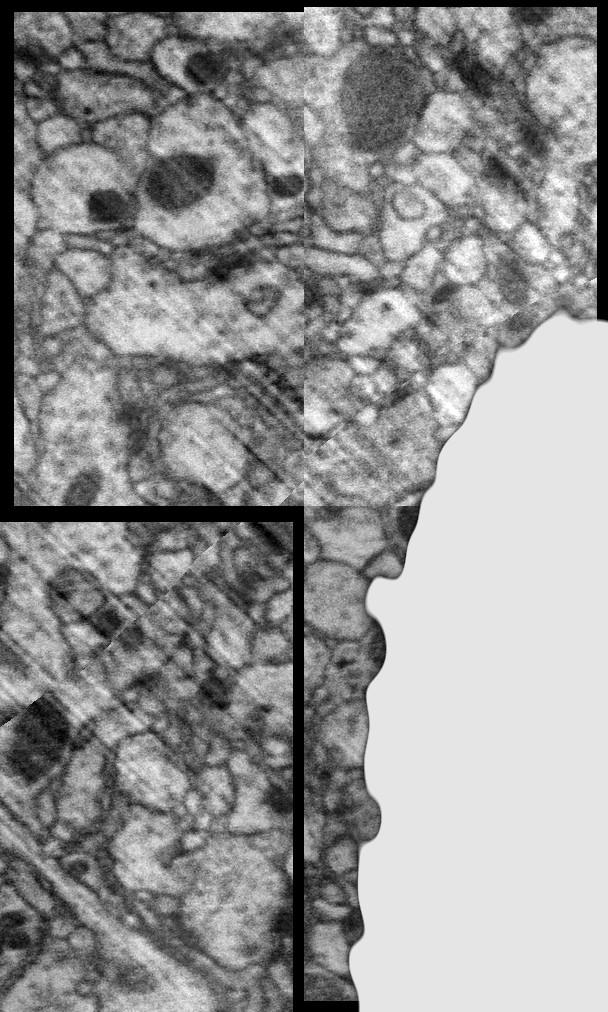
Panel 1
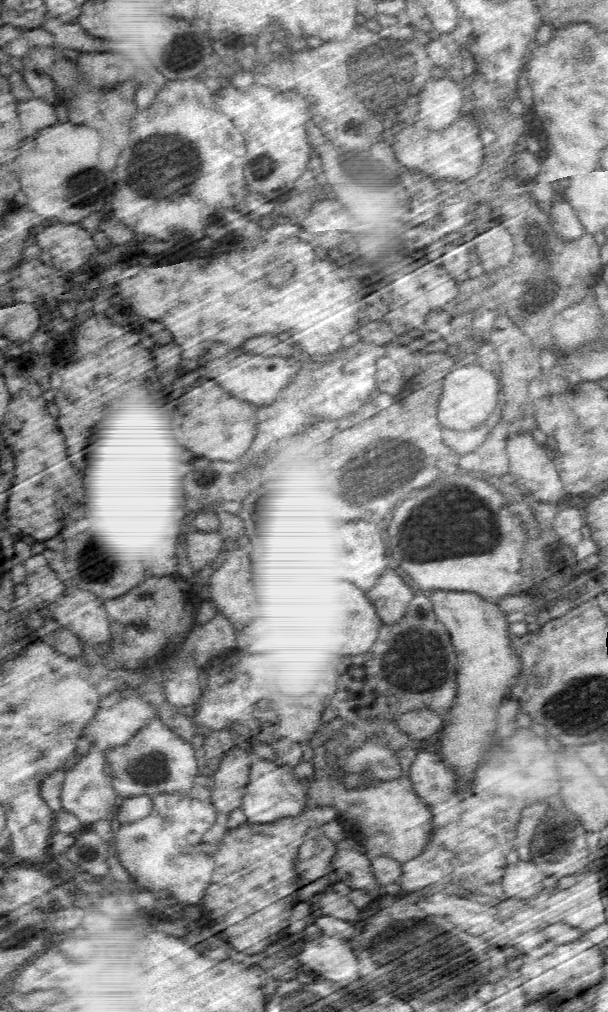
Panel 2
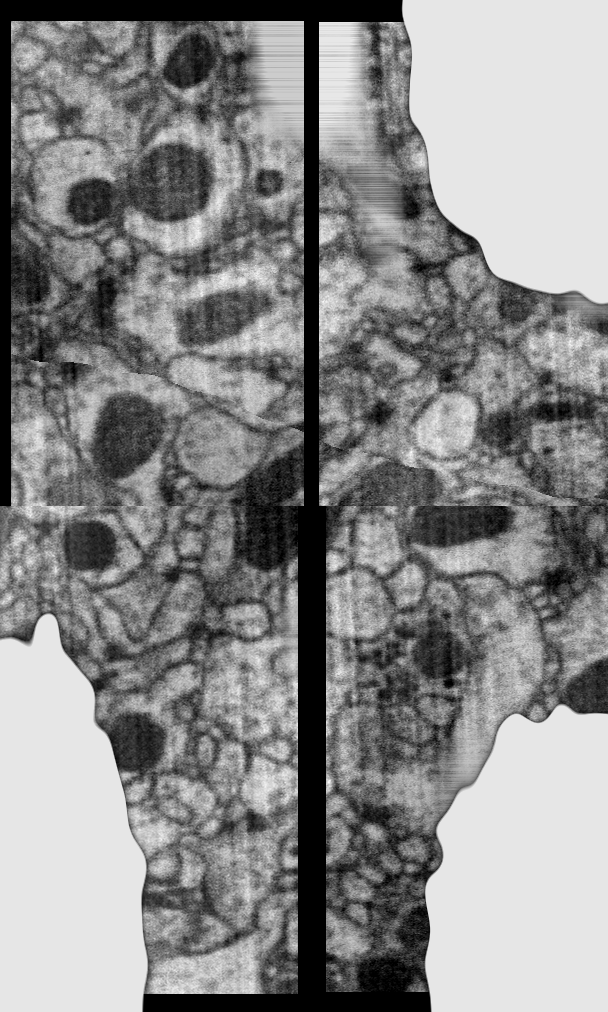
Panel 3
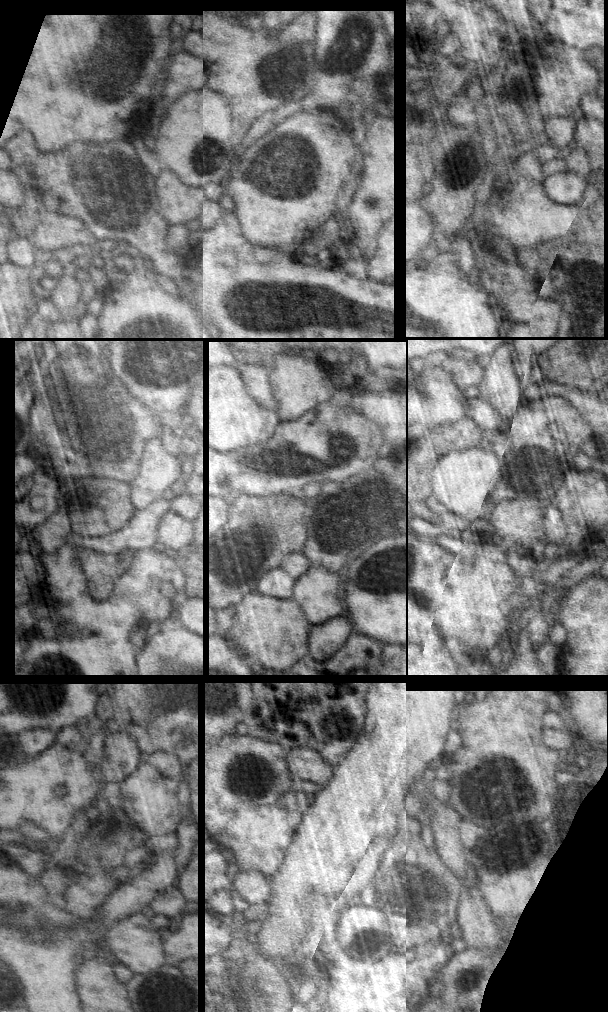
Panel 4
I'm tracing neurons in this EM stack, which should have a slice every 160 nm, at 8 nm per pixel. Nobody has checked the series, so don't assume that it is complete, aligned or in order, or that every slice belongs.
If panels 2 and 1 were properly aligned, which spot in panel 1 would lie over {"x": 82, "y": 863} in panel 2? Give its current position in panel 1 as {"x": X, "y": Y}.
{"x": 68, "y": 873}

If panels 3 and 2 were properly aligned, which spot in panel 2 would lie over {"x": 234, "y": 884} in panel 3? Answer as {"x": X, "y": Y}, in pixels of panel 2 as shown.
{"x": 239, "y": 896}

